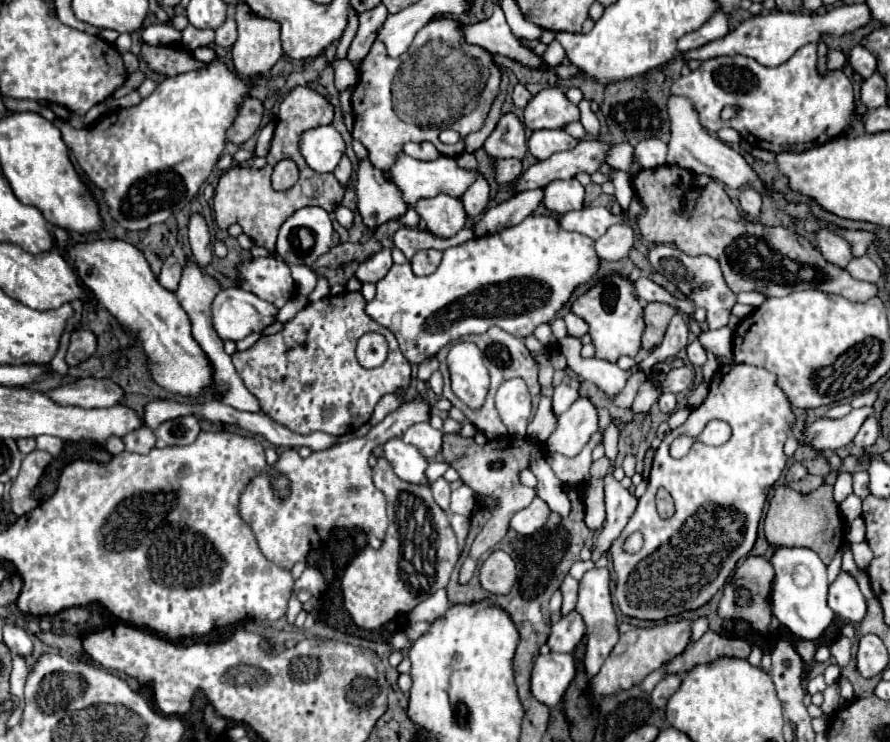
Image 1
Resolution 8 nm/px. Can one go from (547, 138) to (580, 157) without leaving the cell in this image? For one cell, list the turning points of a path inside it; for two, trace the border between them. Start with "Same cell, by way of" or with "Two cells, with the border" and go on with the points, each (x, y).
Two cells, with the border (537, 160), (543, 161), (544, 159), (548, 159), (548, 157), (554, 155), (554, 153), (575, 149), (575, 146), (578, 146), (579, 140)

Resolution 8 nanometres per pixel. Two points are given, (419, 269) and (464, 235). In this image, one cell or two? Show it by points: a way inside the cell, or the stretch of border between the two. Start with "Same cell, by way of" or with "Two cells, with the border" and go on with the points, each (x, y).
Two cells, with the border (409, 260), (412, 260), (412, 257), (414, 257), (414, 255), (418, 253), (418, 251), (423, 251), (426, 249), (436, 248), (438, 251), (443, 252)

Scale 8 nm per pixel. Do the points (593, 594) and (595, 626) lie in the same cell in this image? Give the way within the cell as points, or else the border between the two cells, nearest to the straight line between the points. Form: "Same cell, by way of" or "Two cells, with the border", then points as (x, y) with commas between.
Same cell, by way of (595, 610)

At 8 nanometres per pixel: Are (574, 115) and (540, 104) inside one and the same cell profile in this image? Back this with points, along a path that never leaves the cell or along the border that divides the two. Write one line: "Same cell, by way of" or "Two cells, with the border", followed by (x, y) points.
Same cell, by way of (541, 103)

